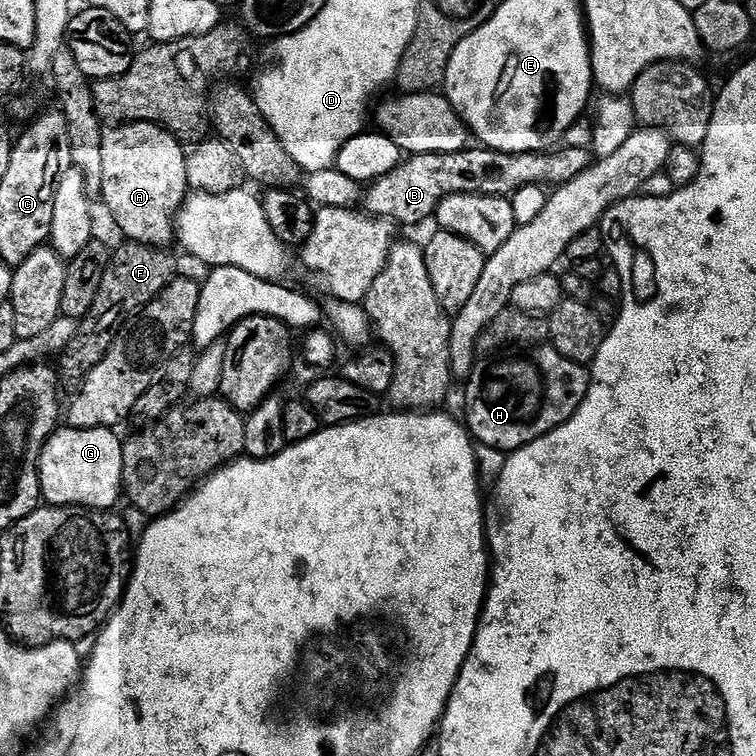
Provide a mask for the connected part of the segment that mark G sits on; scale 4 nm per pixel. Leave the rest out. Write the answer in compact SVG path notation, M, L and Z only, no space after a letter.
M57 427L46 442L44 453L40 455L40 490L43 499L52 506L75 506L93 510L112 510L122 500L123 446L125 441L116 430L106 428Z

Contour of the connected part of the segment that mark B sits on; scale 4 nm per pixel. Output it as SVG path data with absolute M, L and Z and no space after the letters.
M469 146L463 152L417 152L409 155L399 167L381 180L375 181L362 200L363 211L374 217L385 217L397 223L420 224L423 220L432 220L439 210L440 203L451 196L501 196L512 198L524 187L559 186L578 178L582 170L594 163L591 147L557 147L547 152L495 152L492 148Z

